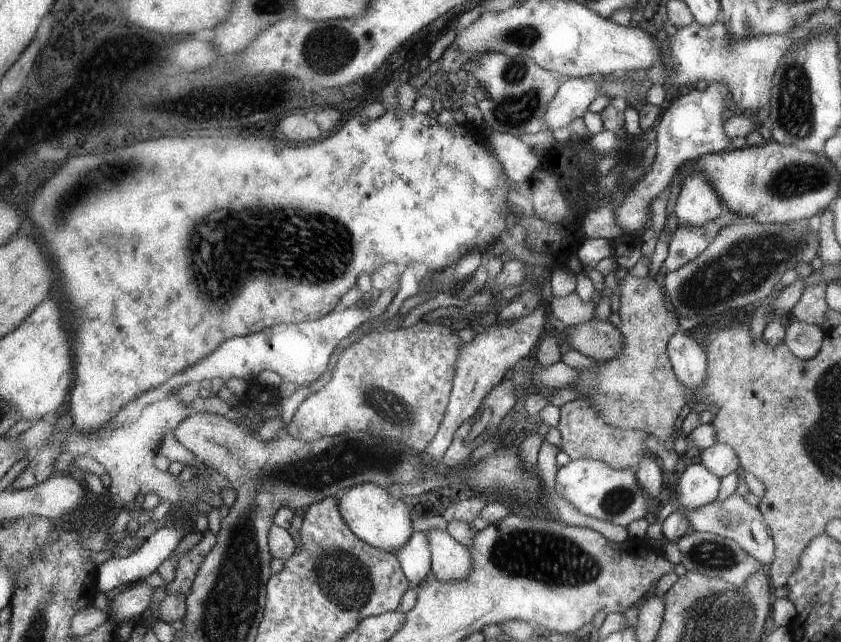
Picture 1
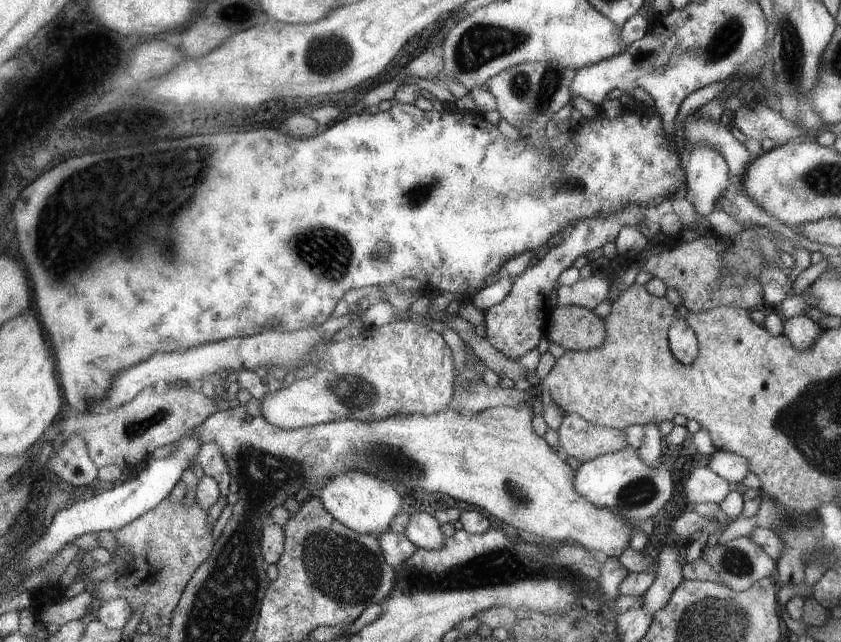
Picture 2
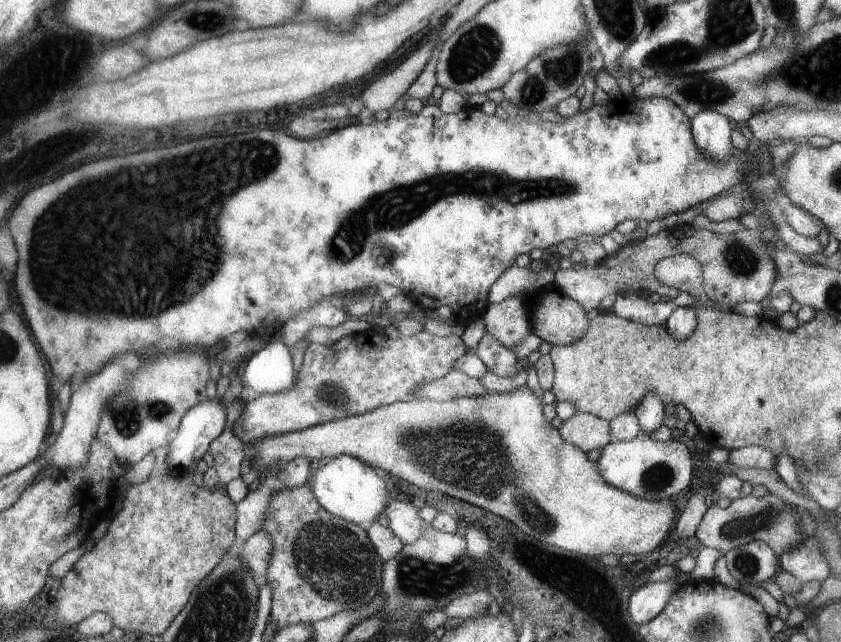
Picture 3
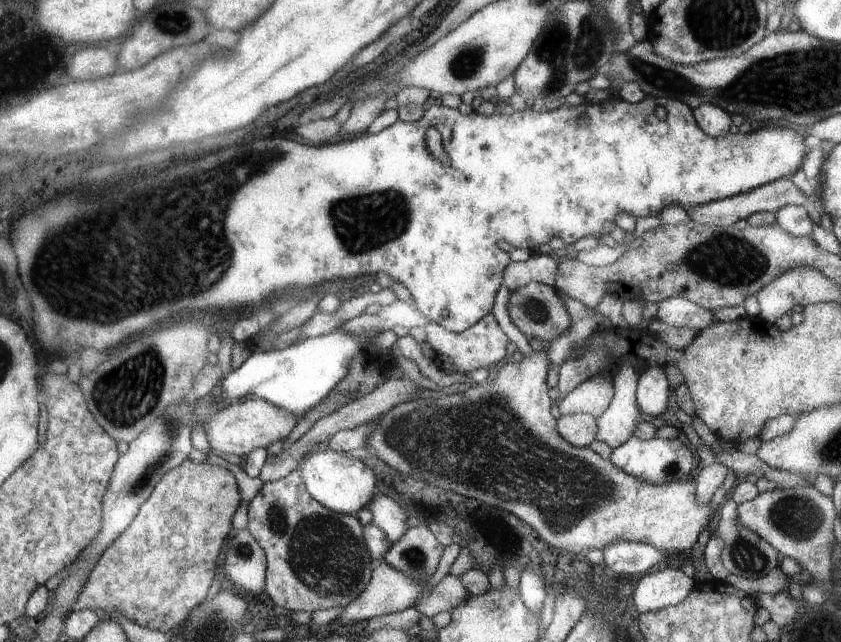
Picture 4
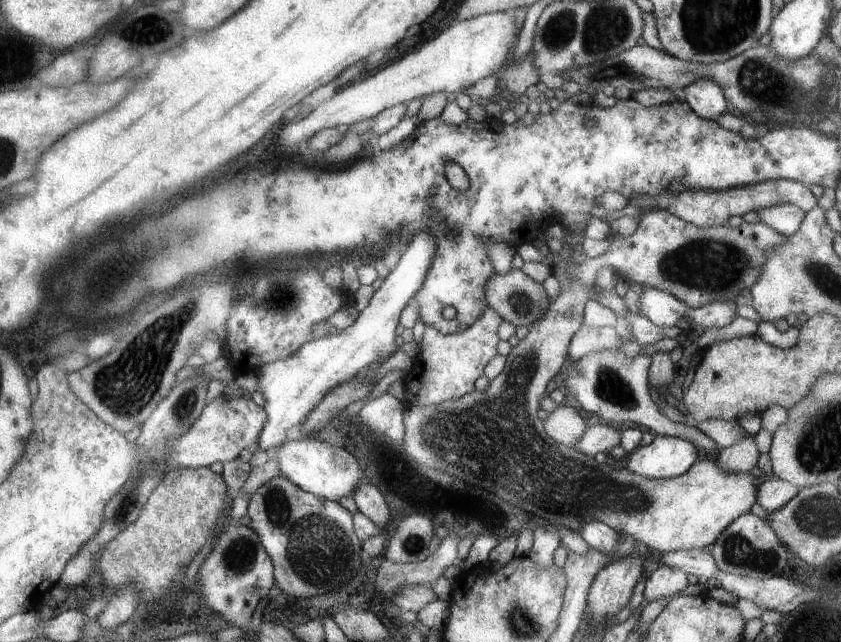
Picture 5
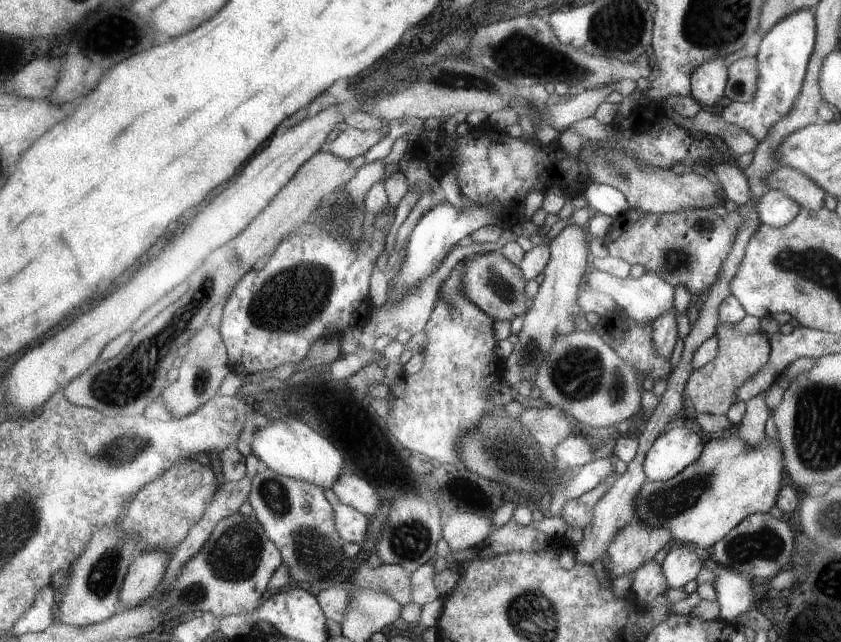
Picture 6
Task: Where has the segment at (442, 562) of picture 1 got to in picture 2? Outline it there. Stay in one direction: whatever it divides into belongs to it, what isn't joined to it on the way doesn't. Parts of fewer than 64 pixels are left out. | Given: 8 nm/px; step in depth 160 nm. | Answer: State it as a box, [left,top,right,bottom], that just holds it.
[405,512,446,551]

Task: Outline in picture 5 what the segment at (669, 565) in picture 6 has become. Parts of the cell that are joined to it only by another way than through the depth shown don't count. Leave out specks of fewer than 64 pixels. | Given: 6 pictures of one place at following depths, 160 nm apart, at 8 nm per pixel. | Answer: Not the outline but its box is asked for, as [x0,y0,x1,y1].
[642,564,687,602]

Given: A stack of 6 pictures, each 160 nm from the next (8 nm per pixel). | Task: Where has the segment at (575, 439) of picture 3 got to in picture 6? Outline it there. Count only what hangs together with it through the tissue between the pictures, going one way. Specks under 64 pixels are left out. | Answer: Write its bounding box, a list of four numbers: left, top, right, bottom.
[519,406,575,449]

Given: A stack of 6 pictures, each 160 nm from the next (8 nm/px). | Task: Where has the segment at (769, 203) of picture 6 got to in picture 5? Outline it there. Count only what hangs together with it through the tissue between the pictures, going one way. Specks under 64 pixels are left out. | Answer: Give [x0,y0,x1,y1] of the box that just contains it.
[755,205,804,235]

